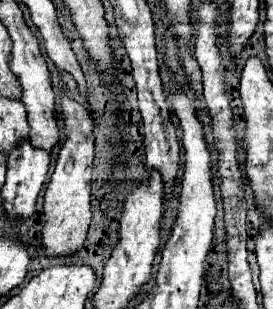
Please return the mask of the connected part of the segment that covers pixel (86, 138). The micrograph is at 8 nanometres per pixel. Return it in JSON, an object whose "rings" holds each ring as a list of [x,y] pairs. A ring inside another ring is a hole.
{"rings":[[[62,94],[62,108],[64,108],[64,128],[68,140],[60,148],[60,156],[46,186],[44,194],[44,228],[42,228],[42,248],[48,256],[70,256],[78,252],[88,234],[90,226],[90,182],[92,182],[92,158],[94,158],[94,136],[92,128],[94,122],[90,120],[88,110],[78,104],[76,100]]]}

